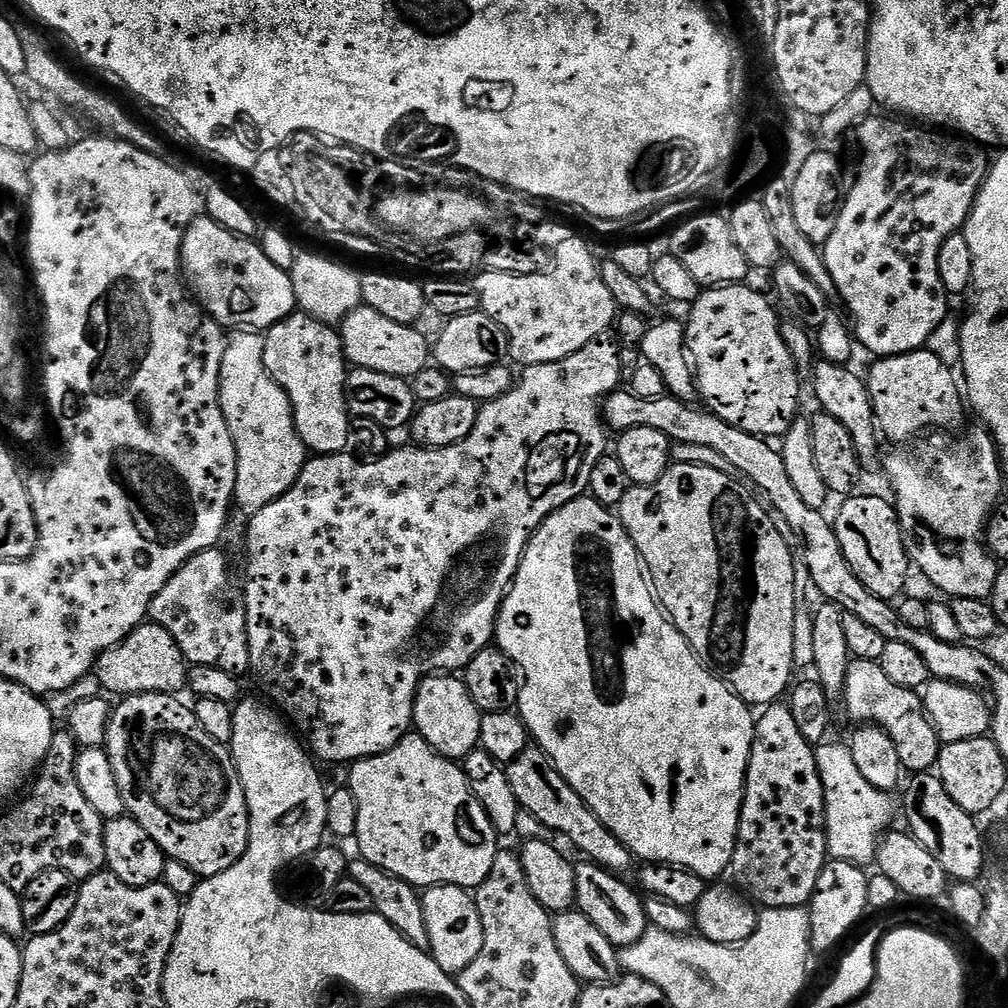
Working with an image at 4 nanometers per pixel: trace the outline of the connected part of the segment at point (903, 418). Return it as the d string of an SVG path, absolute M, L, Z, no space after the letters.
M928 351L885 356L877 359L876 365L866 372L868 393L876 415L876 427L885 441L893 440L896 443L893 445L907 445L904 443L914 439L919 432L952 430L955 424L964 420L966 404L962 399L957 373L955 376L948 369L948 364L942 357Z

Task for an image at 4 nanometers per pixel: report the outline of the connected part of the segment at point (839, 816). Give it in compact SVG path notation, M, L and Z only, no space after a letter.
M825 742L815 749L818 774L822 778L826 798L826 834L828 855L834 860L868 866L875 861L876 849L889 831L892 820L892 796L870 786L851 758L847 743Z

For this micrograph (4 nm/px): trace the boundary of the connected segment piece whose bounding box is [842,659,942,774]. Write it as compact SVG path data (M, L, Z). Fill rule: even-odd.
M853 659L849 663L842 703L849 718L857 720L857 725L876 725L888 732L897 747L898 758L904 770L919 774L935 769L942 745L930 722L928 711L924 709L921 693L911 688L894 686L894 682L882 674L879 662Z

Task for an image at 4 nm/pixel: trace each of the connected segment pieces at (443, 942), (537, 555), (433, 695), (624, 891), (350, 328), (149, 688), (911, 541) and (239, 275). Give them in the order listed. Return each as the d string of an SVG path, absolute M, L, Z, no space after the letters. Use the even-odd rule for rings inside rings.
M436 884L427 889L422 896L424 913L426 914L426 930L430 934L430 955L438 962L442 971L458 974L478 958L478 950L482 950L482 918L478 914L478 906L473 893L467 888Z
M582 495L544 519L532 535L532 541L526 546L516 577L512 579L512 587L500 605L500 613L496 615L494 644L514 661L522 677L518 714L524 719L531 739L552 759L558 774L562 774L562 778L570 782L572 789L584 799L586 806L590 806L593 814L632 851L637 861L673 864L698 874L706 882L715 881L715 876L720 876L723 872L725 875L729 871L736 849L740 807L744 801L744 779L756 729L754 712L738 696L730 694L729 689L722 686L703 663L698 662L695 650L689 648L682 633L656 603L646 569L640 563L638 550L615 511Z
M456 674L427 676L418 686L412 718L415 731L447 760L463 761L480 742L480 707L470 698L470 690Z
M591 862L580 863L584 864L575 865L575 907L583 916L590 918L590 922L594 922L594 926L598 926L598 930L602 930L602 934L606 934L608 941L618 950L634 946L634 942L638 942L638 938L642 938L642 934L646 934L650 927L641 893L635 887L632 889L630 885L623 884L619 875L606 868Z
M367 306L356 308L338 325L344 359L352 368L378 370L378 374L405 378L417 376L430 364L430 340L418 329L419 327L411 324L390 322L390 318L382 318L378 310Z
M145 622L118 646L102 653L96 659L94 673L105 693L113 692L116 698L123 698L147 692L179 693L179 688L185 687L188 669L182 650L178 650L178 642L174 642L162 626Z
M977 426L969 430L965 436L960 436L955 440L952 434L932 434L927 437L928 445L920 448L917 452L904 452L908 450L892 450L896 452L887 453L883 461L882 468L892 479L892 492L896 495L894 507L896 516L900 520L900 531L904 534L904 542L908 549L908 558L913 565L920 567L920 572L937 588L940 592L945 592L948 598L978 598L979 600L988 600L994 590L994 578L998 571L998 561L992 555L986 543L986 529L988 526L988 517L992 515L994 509L1001 503L1000 491L1004 488L1005 469L1000 464L1000 454L996 450L996 442L992 439L992 433L983 426Z
M201 214L184 231L178 247L182 272L195 299L200 307L225 329L267 330L278 322L289 319L297 311L298 305L291 275L287 271L279 269L278 266L274 266L270 259L266 258L266 254L263 253L255 239L236 236L218 222L214 222L211 216Z

